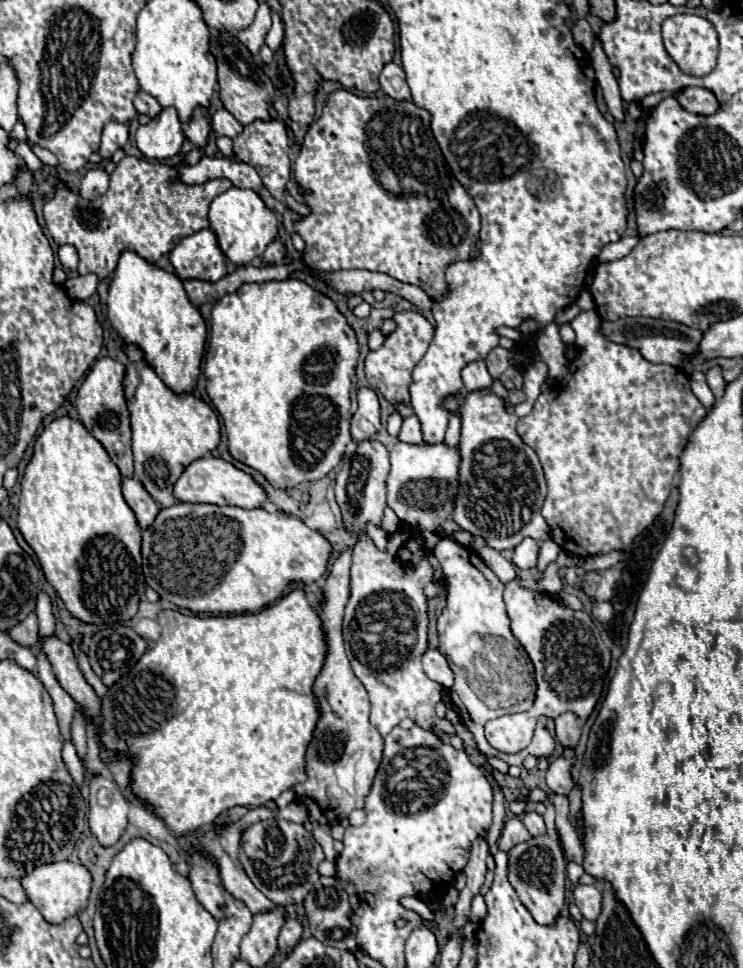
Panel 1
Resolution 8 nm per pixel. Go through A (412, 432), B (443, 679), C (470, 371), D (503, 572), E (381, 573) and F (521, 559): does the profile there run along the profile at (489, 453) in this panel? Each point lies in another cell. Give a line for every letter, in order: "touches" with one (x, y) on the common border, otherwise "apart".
A: apart
B: apart
C: touches (477, 392)
D: touches (494, 549)
E: apart
F: touches (523, 539)

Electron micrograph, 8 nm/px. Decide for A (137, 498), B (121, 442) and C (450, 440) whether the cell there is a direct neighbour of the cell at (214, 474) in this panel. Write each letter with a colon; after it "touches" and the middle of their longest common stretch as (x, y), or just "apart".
A: apart
B: apart
C: apart

